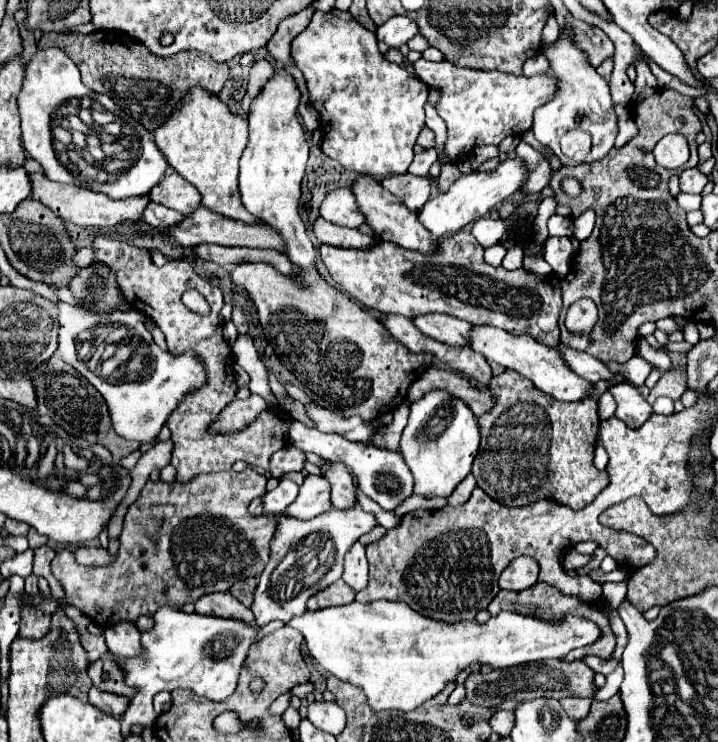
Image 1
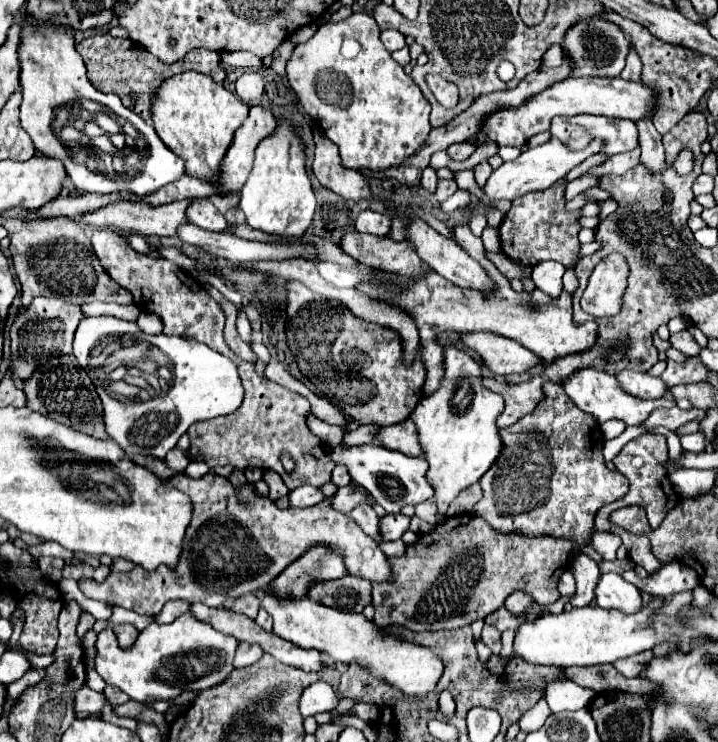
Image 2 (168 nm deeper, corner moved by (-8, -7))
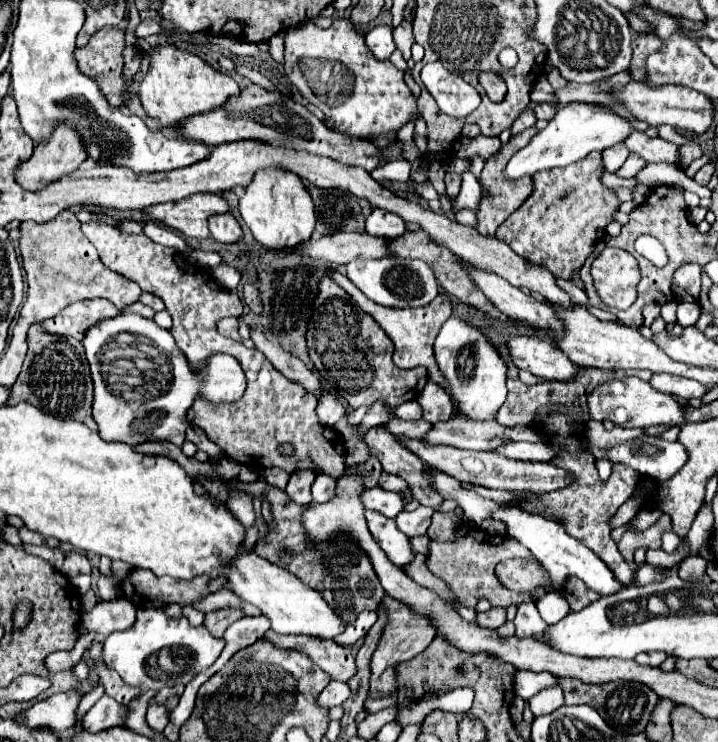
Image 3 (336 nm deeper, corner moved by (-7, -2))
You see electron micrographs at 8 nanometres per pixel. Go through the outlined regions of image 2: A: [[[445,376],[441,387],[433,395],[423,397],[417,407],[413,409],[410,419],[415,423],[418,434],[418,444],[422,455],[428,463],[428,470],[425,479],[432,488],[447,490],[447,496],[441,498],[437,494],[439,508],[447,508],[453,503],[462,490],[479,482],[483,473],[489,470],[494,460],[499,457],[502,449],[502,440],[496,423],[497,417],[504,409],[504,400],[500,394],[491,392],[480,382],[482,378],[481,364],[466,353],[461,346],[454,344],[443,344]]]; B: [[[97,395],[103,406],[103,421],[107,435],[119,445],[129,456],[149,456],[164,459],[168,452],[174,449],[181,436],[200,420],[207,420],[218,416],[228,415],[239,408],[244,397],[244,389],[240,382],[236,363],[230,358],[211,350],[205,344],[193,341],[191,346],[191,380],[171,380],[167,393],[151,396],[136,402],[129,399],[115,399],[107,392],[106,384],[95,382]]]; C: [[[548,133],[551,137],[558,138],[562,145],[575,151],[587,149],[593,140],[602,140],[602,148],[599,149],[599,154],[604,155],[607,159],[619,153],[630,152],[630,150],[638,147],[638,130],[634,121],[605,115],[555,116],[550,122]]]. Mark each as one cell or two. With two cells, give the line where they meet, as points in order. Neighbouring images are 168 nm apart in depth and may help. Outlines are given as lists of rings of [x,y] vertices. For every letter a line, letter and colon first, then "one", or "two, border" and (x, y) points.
A: one
B: one
C: one

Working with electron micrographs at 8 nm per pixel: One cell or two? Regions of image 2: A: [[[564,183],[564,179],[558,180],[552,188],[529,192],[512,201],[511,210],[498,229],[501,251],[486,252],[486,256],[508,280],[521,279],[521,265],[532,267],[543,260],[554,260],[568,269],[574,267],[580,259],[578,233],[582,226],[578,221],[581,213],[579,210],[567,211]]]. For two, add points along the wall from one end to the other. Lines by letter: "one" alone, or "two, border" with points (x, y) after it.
A: two, border (501, 252), (514, 259), (520, 266)

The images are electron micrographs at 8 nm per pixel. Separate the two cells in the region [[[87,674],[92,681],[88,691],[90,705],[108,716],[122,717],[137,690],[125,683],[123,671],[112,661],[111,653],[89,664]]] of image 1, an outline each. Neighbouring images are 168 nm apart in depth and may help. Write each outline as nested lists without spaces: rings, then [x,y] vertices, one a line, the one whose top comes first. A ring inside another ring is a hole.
[[[111,653],[89,664],[87,674],[92,681],[92,686],[103,691],[116,693],[130,700],[137,693],[135,688],[128,687],[125,683],[123,671],[118,669],[118,665],[112,661]]]
[[[94,686],[89,689],[88,698],[90,705],[100,709],[100,712],[108,713],[108,716],[117,718],[125,714],[130,703],[130,699],[125,696],[103,691]]]

